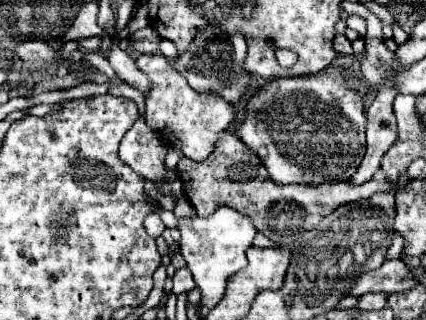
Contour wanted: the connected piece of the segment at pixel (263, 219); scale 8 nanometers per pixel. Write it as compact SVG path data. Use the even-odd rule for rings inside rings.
M232 132L220 134L212 154L204 162L192 162L190 158L182 158L178 162L176 172L184 184L184 196L194 206L196 214L208 216L220 204L232 206L238 212L250 216L254 220L254 226L262 234L266 234L272 242L284 248L292 248L302 232L316 228L320 218L330 214L336 206L368 198L374 192L390 190L392 186L384 178L382 170L378 170L362 186L350 186L348 182L334 182L334 184L320 184L320 186L300 186L300 184L276 186L270 180L260 158Z

